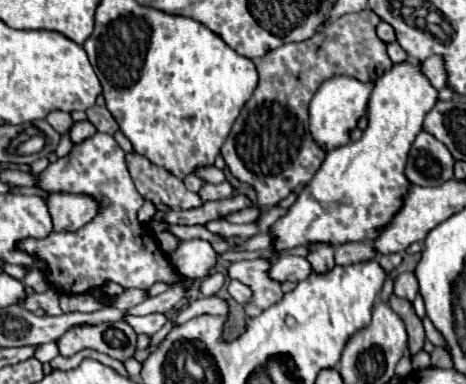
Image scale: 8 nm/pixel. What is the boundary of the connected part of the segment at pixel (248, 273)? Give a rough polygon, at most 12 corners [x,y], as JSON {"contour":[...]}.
{"contour":[[264,259],[230,263],[230,279],[252,289],[248,317],[282,299]]}

